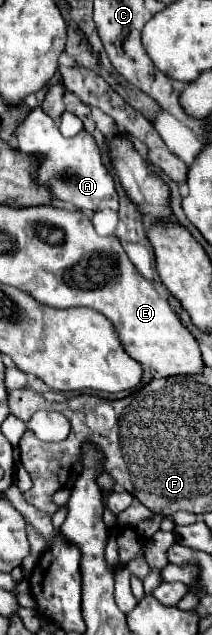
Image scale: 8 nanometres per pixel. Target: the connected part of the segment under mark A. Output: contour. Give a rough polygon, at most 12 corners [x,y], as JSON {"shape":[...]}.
{"shape":[[36,107],[20,151],[44,155],[38,181],[76,209],[118,209],[114,179],[86,131],[66,139]]}

